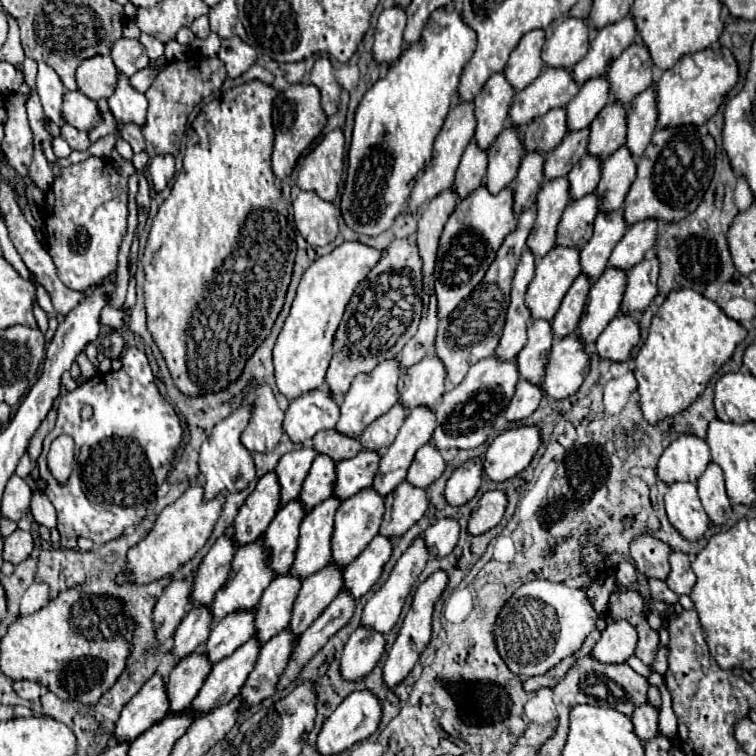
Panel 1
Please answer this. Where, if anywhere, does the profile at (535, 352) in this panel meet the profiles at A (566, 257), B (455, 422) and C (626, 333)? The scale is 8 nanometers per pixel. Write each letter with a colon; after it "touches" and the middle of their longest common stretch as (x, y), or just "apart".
A: touches (542, 318)
B: touches (517, 369)
C: apart

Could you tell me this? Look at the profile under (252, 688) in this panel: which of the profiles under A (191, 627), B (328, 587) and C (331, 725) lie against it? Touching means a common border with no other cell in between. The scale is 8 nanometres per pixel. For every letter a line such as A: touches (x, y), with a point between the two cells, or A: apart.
A: apart
B: touches (292, 631)
C: apart

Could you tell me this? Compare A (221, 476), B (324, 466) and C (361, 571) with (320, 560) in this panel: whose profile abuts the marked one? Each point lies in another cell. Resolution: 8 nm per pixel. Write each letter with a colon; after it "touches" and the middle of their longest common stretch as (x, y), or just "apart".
A: apart
B: touches (320, 502)
C: apart

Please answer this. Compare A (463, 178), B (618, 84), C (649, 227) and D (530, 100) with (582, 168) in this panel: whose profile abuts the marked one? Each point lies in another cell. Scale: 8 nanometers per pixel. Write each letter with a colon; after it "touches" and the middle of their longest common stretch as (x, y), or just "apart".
A: apart
B: apart
C: apart
D: apart

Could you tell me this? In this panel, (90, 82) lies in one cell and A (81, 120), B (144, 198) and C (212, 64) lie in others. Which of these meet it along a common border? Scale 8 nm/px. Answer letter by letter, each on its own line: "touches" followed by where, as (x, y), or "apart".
A: touches (86, 95)
B: apart
C: apart

